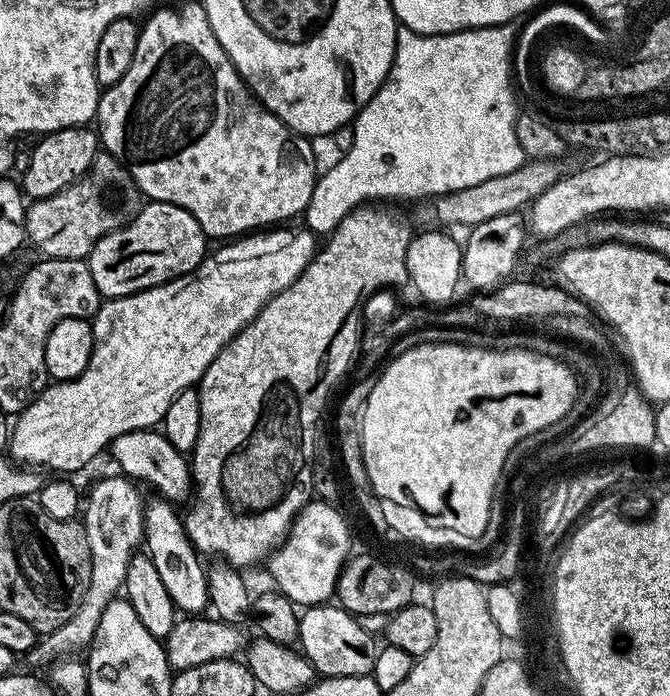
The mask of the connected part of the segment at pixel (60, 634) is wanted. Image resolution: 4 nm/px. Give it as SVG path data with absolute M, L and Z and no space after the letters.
M123 475L108 476L105 480L100 480L92 488L92 493L87 493L86 503L82 508L82 523L86 530L86 542L90 542L90 586L86 586L86 598L82 598L82 607L58 630L41 635L37 639L35 646L26 653L26 660L29 660L34 667L43 669L51 666L61 658L71 657L76 651L87 649L94 638L94 630L98 630L98 622L102 622L102 610L110 601L117 599L121 595L126 578L126 570L130 566L132 557L137 555L144 539L144 506L145 497L140 497L140 492L133 481Z

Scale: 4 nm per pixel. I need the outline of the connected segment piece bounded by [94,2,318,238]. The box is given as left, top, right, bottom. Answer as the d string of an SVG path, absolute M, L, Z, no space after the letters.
M196 2L196 4L180 4L177 8L160 8L152 17L149 18L145 24L142 24L140 28L140 37L138 38L138 50L134 50L134 62L130 62L130 70L126 70L126 74L122 74L122 78L118 78L116 84L109 84L100 93L100 102L96 106L96 114L94 117L95 123L100 123L98 127L98 140L102 145L103 151L110 153L112 156L119 158L121 164L128 169L128 172L134 178L134 182L139 186L141 193L149 201L157 200L158 202L170 202L174 206L178 206L182 210L186 210L194 219L198 222L198 226L202 226L205 237L212 238L212 236L240 236L243 232L252 232L255 228L264 228L267 224L276 224L279 220L288 220L291 216L299 217L307 208L310 202L310 194L314 190L318 179L318 167L316 168L316 156L312 153L313 141L307 136L300 135L299 132L293 132L291 128L288 128L283 124L274 113L269 112L255 96L252 95L247 84L244 83L244 79L238 74L238 70L234 66L232 59L226 54L226 50L222 46L222 42L218 42L218 38L214 34L214 30L210 26L208 21L208 15L204 9L203 3Z

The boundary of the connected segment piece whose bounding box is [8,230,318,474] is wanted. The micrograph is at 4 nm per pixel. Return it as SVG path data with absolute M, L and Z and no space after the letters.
M301 230L293 234L290 240L286 240L283 244L260 250L256 256L240 256L237 260L212 260L206 258L198 267L186 276L177 276L175 280L167 280L165 284L159 284L153 288L147 288L144 292L136 292L132 296L118 296L108 298L101 303L96 315L91 317L92 325L92 353L90 354L90 362L86 366L86 370L82 374L78 374L78 378L73 380L58 380L49 383L47 388L34 398L34 402L30 402L30 406L26 406L26 410L22 410L15 417L12 426L12 437L8 443L8 452L11 459L21 466L31 466L37 470L45 470L44 468L53 468L56 474L72 474L68 472L76 472L79 468L84 468L100 451L107 449L114 438L118 438L127 432L142 432L152 430L163 421L166 414L166 406L170 406L170 402L174 402L174 398L182 390L199 385L204 371L210 366L210 362L214 362L214 358L219 354L229 342L234 339L241 330L247 326L250 321L262 310L262 306L266 306L266 302L270 302L270 298L274 298L282 290L286 290L292 283L302 274L302 270L306 270L306 266L312 260L318 251L318 240L313 233L307 230Z

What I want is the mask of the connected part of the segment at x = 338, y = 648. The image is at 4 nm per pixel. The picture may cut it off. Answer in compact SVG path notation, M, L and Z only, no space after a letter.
M325 602L305 607L299 617L299 651L304 653L321 677L366 676L371 673L378 644L372 641L371 634L360 625L363 623L351 612L335 603Z

